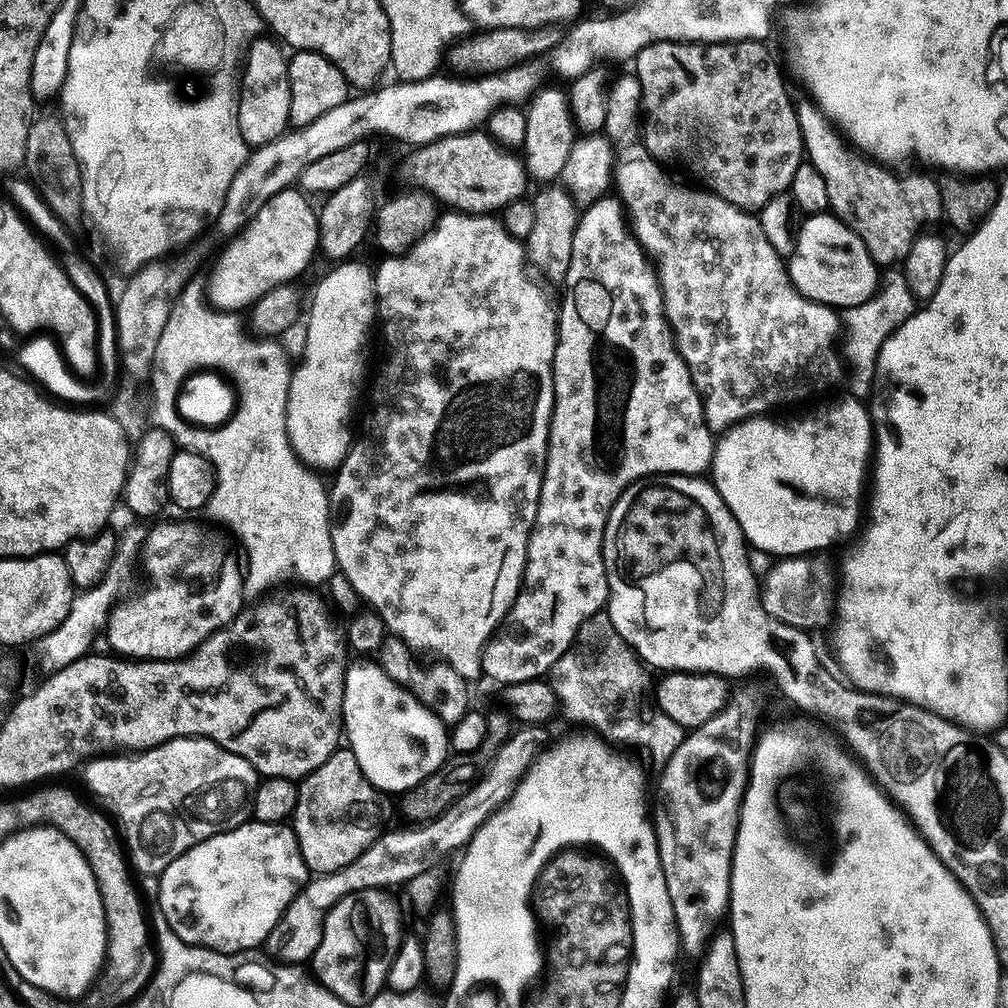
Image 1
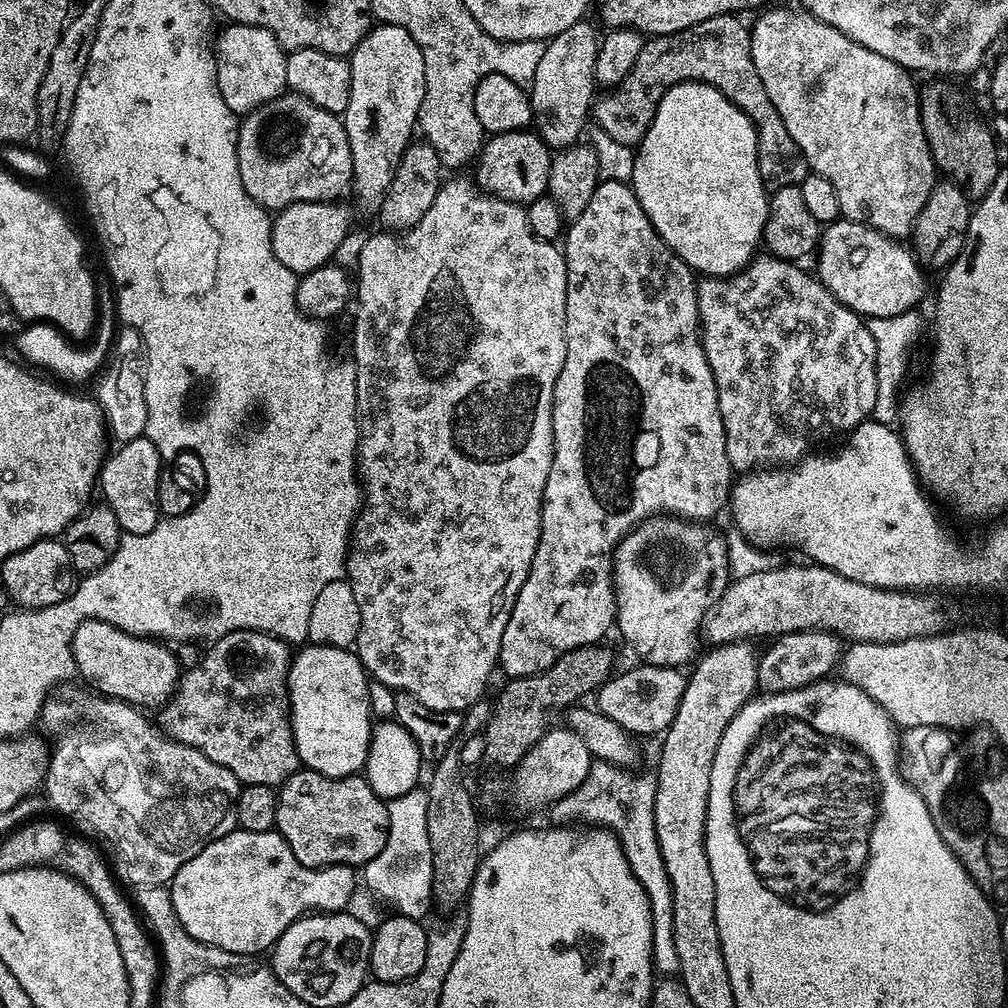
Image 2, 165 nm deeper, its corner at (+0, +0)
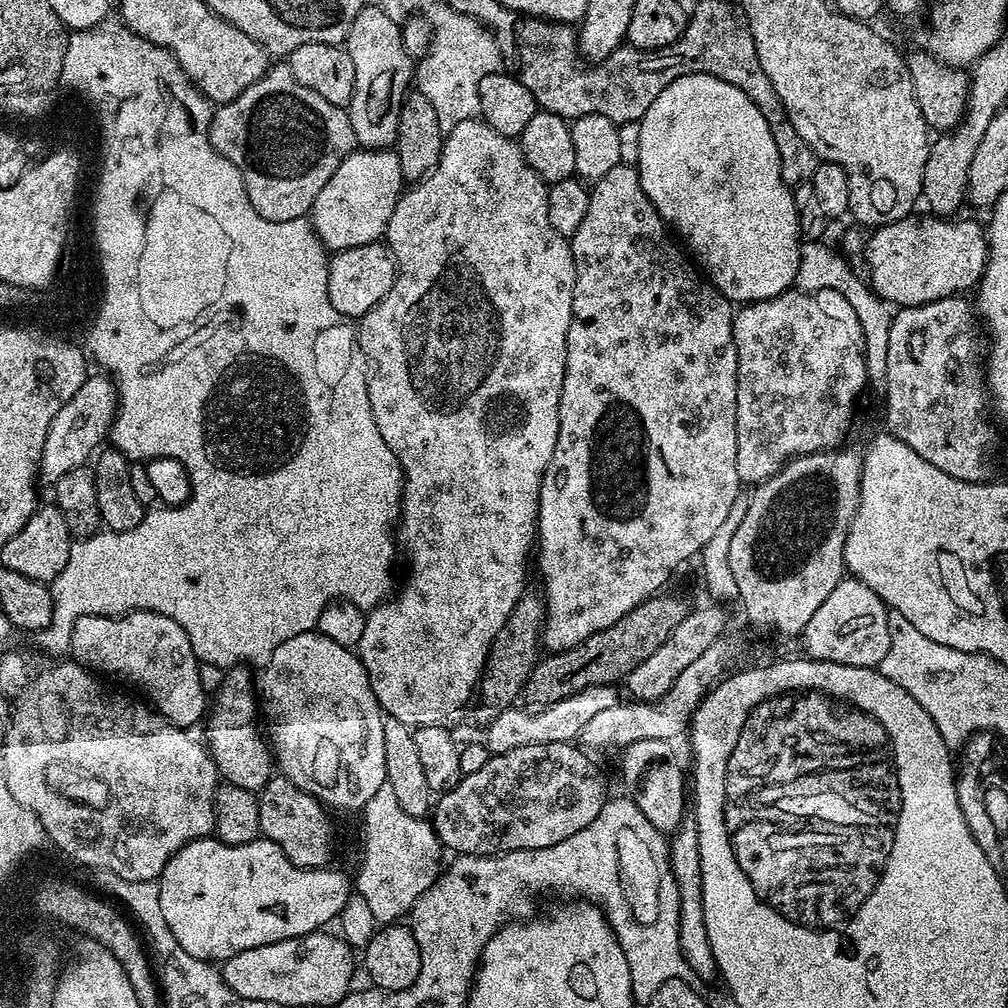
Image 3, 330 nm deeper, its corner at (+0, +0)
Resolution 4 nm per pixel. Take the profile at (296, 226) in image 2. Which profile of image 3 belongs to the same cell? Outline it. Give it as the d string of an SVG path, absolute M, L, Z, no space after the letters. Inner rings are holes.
M392 150L351 152L334 170L330 182L318 190L310 213L310 223L325 249L333 253L377 243L387 233L390 214L400 200L406 181L400 159Z

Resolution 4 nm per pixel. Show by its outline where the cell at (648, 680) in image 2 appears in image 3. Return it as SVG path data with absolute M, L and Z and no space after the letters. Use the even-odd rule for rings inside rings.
M610 684L590 686L586 690L578 690L578 694L570 694L570 698L562 698L562 702L554 702L545 708L527 710L521 706L513 706L497 714L486 724L488 733L482 736L483 743L488 745L491 755L506 754L515 747L530 746L534 743L572 742L579 737L583 728L592 724L592 719L602 710L610 710L610 706L618 703L617 689Z

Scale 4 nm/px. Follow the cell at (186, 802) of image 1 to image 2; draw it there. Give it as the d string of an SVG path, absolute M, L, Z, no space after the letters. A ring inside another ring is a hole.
M79 686L80 688L68 687L57 687L45 700L44 705L40 707L39 719L41 721L49 720L52 724L68 724L71 720L77 719L76 725L57 744L54 744L48 757L48 770L44 773L42 785L43 791L48 791L48 796L46 795L47 803L51 807L53 804L66 819L73 820L82 831L89 832L89 834L84 833L89 837L104 836L105 842L116 851L115 875L125 885L128 883L132 884L131 886L139 886L141 888L149 888L159 884L167 885L174 878L174 874L178 874L180 867L186 862L190 862L190 858L194 858L194 854L198 854L210 842L228 835L229 832L237 827L236 799L242 785L237 780L236 775L226 766L218 766L218 762L206 758L206 754L202 754L196 748L180 744L177 740L172 740L164 735L153 721L151 724L150 721L144 720L145 713L139 707L130 705L125 700L113 700L111 696L101 696L84 686Z

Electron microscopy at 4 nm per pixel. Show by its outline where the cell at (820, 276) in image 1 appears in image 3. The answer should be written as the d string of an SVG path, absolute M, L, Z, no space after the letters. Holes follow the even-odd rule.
M913 214L902 218L898 222L893 224L881 224L875 229L876 232L872 237L867 237L866 247L862 252L862 259L868 263L868 276L866 275L867 283L870 285L873 292L876 295L883 298L883 300L888 301L889 304L893 306L899 306L900 308L913 308L919 304L925 304L926 302L934 302L938 298L946 298L947 296L955 296L957 294L967 293L967 288L969 290L975 289L979 285L982 274L984 273L984 267L988 261L988 237L986 235L985 229L980 228L972 220L956 220L960 218L945 218L942 216L937 216L935 214L923 214L924 216L919 216L919 214Z

